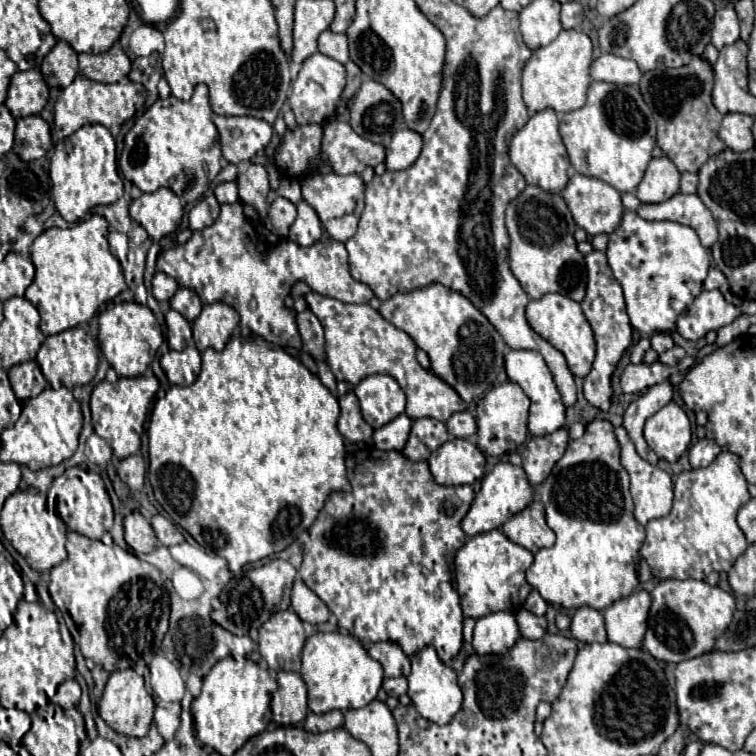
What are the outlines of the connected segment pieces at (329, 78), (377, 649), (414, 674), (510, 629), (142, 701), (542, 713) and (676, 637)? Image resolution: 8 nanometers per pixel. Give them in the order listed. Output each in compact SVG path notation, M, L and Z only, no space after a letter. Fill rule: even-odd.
M319 52L309 56L301 66L299 76L293 82L291 96L289 96L289 104L297 118L297 124L301 126L303 124L327 124L329 120L333 120L339 108L339 102L341 102L343 88L345 88L345 66L343 64Z
M393 642L371 644L369 654L383 666L385 676L407 676L409 674L409 658L403 654L403 650L397 644Z
M427 646L421 652L411 656L411 674L407 680L409 680L407 694L411 698L411 704L417 708L417 712L423 718L427 718L429 722L435 722L437 726L445 726L455 718L463 702L463 694L457 684L457 674L437 658L437 652L433 646Z
M495 612L477 620L471 644L476 654L507 654L519 636L515 616L511 612Z
M131 668L115 670L109 676L107 686L99 700L98 713L115 732L131 736L131 738L145 736L149 732L149 726L153 720L153 710L155 710L153 696L147 692L143 678L135 670L131 670Z
M541 702L537 706L537 722L535 722L535 732L541 734L541 726L543 726L543 720L551 714L551 704L549 702Z
M663 580L651 590L651 598L653 604L643 644L657 660L667 664L677 664L709 652L715 638L731 624L735 614L735 598L703 580Z

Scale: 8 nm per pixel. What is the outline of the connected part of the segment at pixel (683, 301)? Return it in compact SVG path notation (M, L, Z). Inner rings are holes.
M625 212L621 226L609 234L607 246L607 262L613 270L615 280L621 284L627 304L627 314L631 318L631 326L639 332L659 332L659 330L673 330L675 320L679 314L693 302L697 294L703 290L703 280L709 270L709 256L707 250L701 246L699 236L693 228L683 226L679 222L649 222L639 218L635 212Z

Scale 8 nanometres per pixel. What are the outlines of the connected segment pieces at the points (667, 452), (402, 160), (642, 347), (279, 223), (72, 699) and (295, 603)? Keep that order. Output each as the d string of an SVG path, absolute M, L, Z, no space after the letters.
M675 402L663 406L645 422L645 440L649 448L667 462L677 462L691 442L691 424L683 408Z
M399 130L393 134L391 144L387 146L385 166L387 170L405 170L409 168L421 152L421 136L413 130Z
M641 338L635 346L633 346L633 350L631 350L631 362L633 364L641 364L643 362L643 356L645 356L645 352L651 348L651 344L649 344L649 338Z
M279 196L273 200L273 204L269 208L269 218L271 218L271 226L275 228L275 232L285 238L289 232L289 226L297 218L297 208L293 202Z
M67 680L59 686L57 694L50 700L53 704L60 706L63 710L75 708L77 702L81 698L81 688L77 684L77 680Z
M297 576L293 584L293 594L291 594L291 608L299 614L303 622L309 624L321 624L327 622L329 618L329 608L325 602L305 586L305 582Z

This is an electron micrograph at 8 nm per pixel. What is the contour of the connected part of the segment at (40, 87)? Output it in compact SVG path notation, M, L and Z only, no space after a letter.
M39 70L15 72L7 92L5 106L15 118L39 114L49 100L49 86Z

